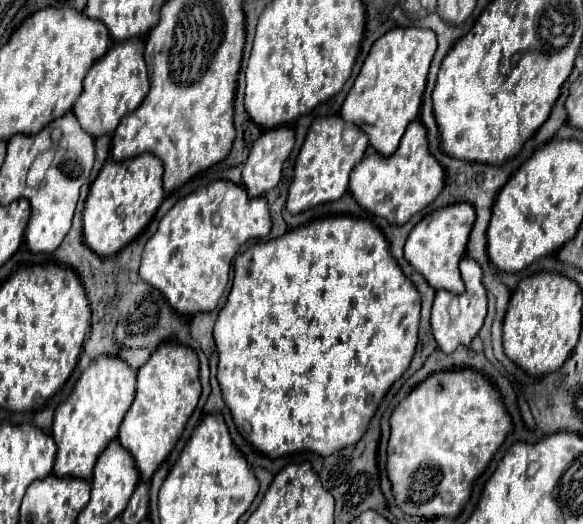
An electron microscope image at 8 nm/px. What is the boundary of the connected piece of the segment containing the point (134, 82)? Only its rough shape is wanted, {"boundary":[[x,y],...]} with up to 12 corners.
{"boundary":[[143,39],[115,43],[87,73],[73,113],[113,135],[145,99]]}

